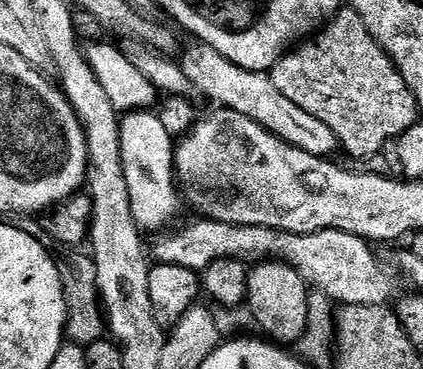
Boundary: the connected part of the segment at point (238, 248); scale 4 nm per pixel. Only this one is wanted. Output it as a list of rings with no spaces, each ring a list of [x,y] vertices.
[[[205,218],[191,228],[172,236],[162,234],[152,246],[152,256],[158,264],[175,264],[180,268],[190,268],[199,274],[217,260],[238,260],[253,266],[263,262],[281,262],[298,272],[311,289],[323,292],[331,302],[341,306],[389,305],[395,299],[394,276],[386,269],[386,264],[373,252],[371,241],[361,240],[347,232],[317,232],[316,234],[292,234],[262,226],[236,226],[217,224]]]

